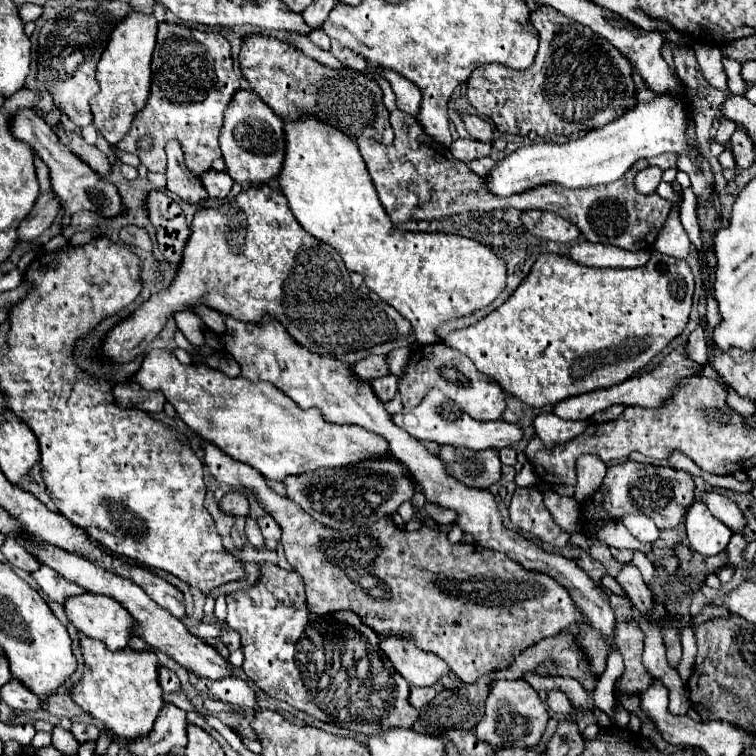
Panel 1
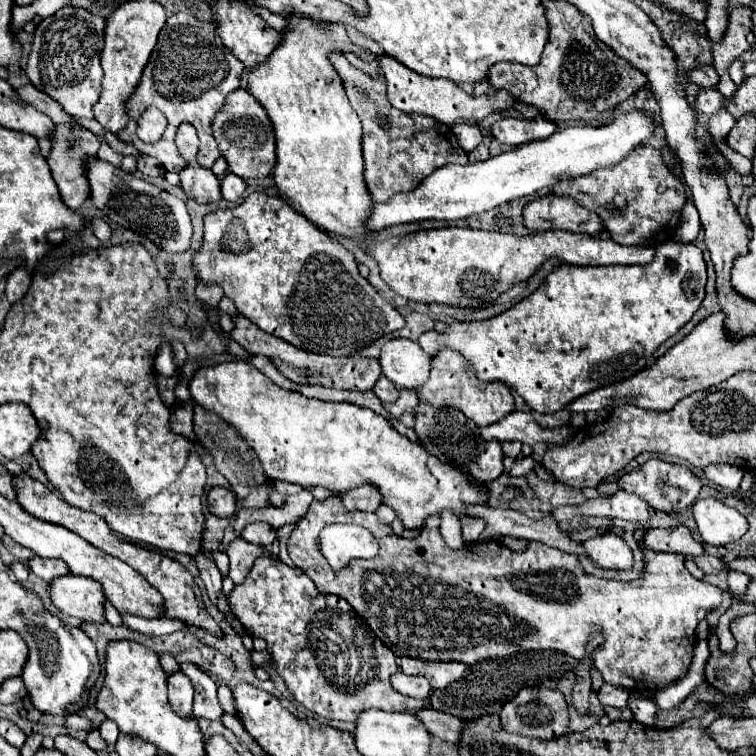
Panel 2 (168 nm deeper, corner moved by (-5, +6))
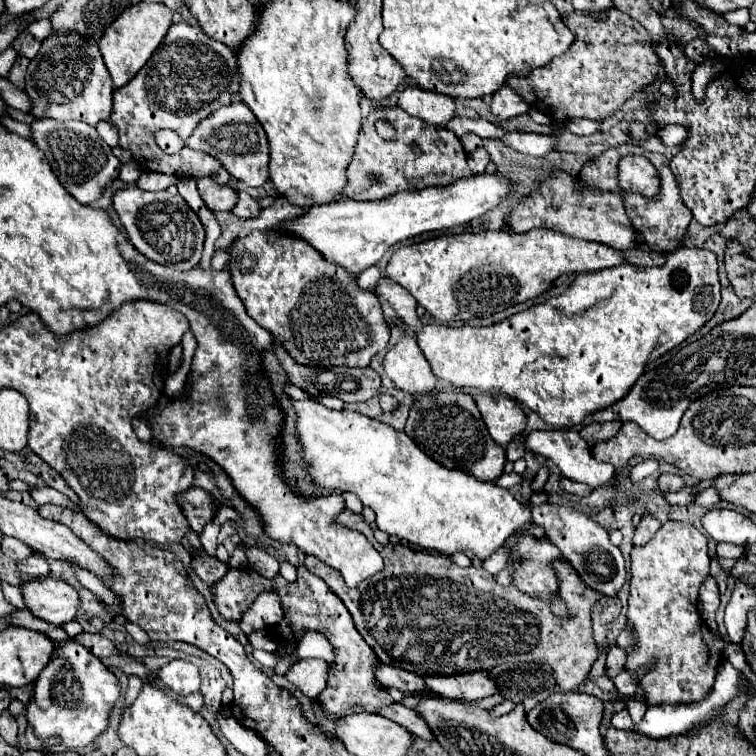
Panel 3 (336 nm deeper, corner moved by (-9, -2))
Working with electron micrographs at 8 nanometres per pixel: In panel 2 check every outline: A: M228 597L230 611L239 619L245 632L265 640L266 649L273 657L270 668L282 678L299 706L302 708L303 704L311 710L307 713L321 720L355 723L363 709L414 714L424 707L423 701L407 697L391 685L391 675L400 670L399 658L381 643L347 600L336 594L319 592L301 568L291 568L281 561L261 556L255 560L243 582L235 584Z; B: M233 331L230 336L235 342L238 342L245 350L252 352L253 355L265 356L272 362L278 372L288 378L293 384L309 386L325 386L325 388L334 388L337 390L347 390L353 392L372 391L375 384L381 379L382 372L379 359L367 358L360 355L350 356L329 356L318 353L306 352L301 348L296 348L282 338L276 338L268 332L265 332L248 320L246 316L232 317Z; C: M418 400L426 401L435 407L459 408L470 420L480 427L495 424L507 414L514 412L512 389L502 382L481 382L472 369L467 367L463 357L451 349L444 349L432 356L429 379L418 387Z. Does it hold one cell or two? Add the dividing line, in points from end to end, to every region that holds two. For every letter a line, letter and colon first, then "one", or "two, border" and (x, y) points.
A: one
B: one
C: one

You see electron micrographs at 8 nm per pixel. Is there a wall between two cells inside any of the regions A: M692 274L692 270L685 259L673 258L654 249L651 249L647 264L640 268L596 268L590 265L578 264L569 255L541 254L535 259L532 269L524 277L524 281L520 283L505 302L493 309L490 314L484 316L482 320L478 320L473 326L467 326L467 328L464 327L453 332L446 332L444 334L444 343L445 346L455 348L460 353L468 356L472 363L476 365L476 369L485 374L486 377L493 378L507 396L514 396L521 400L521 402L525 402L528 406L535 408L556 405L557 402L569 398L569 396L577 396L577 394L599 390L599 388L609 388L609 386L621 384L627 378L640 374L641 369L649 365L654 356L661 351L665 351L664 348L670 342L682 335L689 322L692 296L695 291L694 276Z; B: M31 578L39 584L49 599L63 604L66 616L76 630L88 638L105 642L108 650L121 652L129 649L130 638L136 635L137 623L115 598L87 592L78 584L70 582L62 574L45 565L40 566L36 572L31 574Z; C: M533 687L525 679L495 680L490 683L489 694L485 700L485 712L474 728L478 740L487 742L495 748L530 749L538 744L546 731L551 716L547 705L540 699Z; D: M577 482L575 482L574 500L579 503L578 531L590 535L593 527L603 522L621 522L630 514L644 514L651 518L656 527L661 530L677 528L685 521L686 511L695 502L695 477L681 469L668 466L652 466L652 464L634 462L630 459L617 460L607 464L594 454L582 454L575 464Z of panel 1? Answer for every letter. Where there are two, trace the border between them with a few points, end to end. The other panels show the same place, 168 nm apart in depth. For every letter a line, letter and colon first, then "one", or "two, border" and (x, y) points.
A: one
B: two, border (86, 592), (70, 596), (63, 605)
C: one
D: two, border (608, 464), (602, 482), (597, 489), (579, 503)

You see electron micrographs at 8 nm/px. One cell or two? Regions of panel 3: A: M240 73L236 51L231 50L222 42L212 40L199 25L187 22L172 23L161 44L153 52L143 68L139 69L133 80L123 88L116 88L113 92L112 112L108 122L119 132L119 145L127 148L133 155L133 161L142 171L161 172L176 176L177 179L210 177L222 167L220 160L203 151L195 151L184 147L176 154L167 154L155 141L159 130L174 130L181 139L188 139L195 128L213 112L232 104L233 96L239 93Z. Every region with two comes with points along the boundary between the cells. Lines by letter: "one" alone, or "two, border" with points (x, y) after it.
A: one

